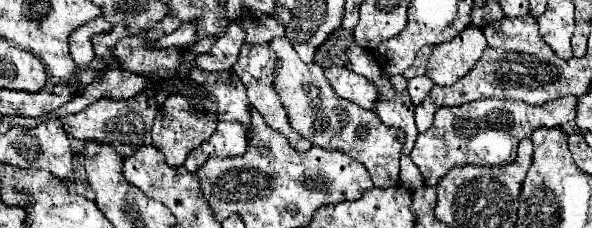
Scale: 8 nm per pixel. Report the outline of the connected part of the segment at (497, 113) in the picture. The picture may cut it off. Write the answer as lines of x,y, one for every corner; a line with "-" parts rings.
564,96
562,100
548,100
542,106
530,106
514,100
482,98
462,106
442,106
434,114
432,126
418,134
410,152
412,162
420,168
428,186
438,184
442,176
454,166
484,164
504,166
516,156
516,146
524,136
530,136
538,128
556,128
572,122
576,116
576,96

